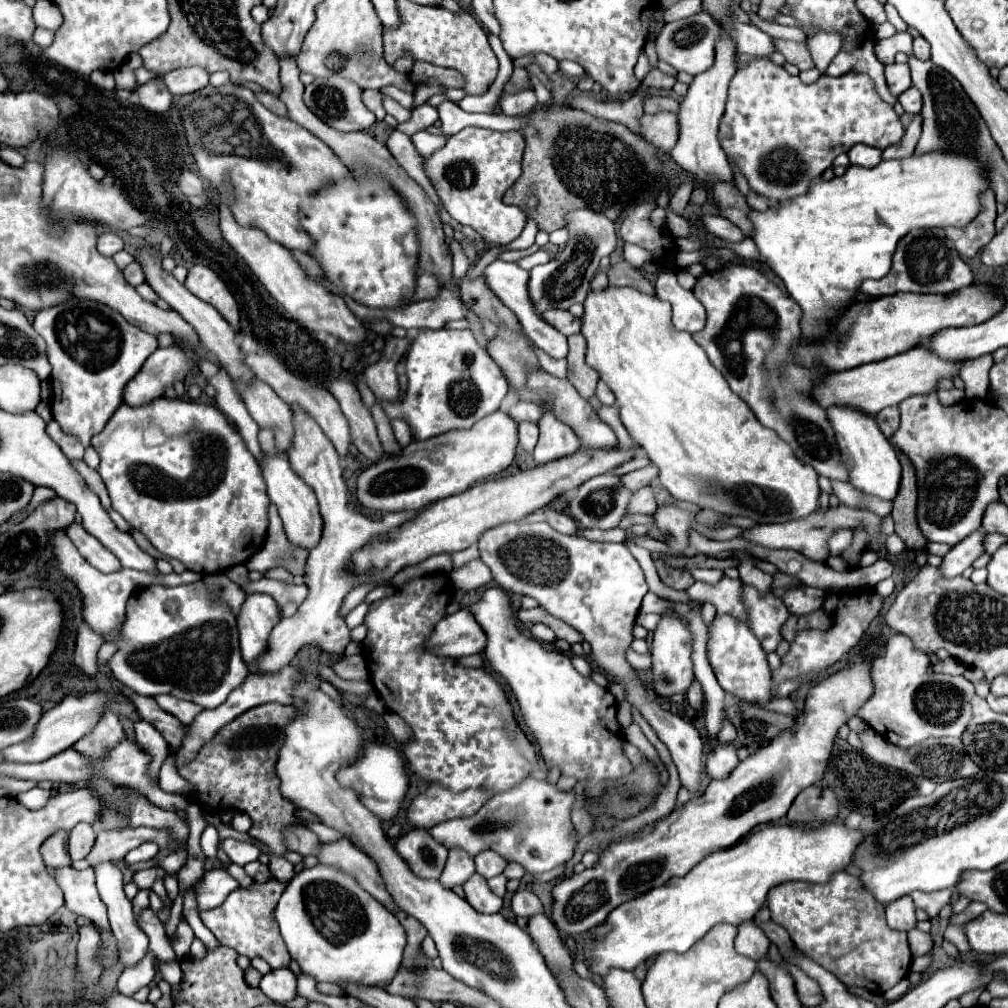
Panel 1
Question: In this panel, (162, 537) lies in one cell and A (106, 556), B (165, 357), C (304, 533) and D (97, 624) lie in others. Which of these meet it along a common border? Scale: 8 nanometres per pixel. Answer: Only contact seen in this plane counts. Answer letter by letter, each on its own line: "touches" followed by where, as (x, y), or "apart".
A: apart
B: touches (142, 404)
C: touches (264, 482)
D: touches (194, 571)

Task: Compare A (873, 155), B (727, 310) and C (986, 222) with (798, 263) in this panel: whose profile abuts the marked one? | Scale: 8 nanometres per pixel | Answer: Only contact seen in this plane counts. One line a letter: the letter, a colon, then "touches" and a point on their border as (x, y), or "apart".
A: touches (865, 166)
B: touches (801, 310)
C: touches (975, 215)

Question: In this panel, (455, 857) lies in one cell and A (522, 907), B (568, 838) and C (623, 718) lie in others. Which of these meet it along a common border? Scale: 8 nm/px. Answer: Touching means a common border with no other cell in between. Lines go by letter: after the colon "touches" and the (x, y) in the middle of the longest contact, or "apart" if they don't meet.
A: apart
B: touches (463, 850)
C: apart

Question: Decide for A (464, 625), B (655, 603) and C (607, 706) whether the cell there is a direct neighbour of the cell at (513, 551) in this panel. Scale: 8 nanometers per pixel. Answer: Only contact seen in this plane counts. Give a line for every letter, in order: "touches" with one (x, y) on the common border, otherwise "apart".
A: apart
B: touches (641, 601)
C: touches (501, 588)

